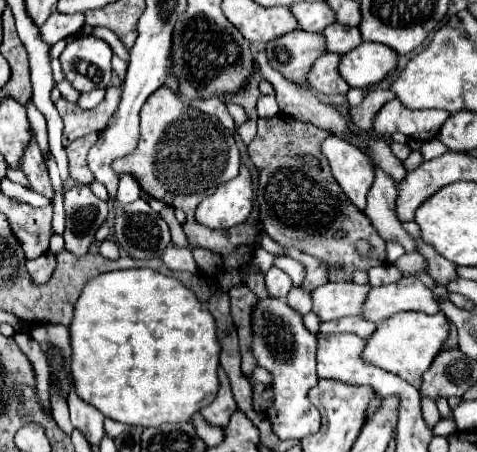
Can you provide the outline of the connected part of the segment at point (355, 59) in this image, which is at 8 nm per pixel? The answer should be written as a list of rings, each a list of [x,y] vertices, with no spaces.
[[[363,41],[351,53],[341,55],[339,75],[349,87],[369,89],[397,69],[397,53],[379,43]]]

